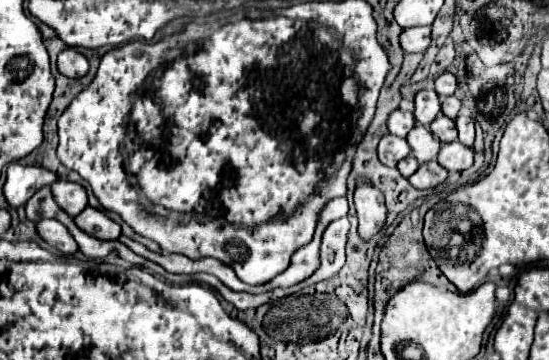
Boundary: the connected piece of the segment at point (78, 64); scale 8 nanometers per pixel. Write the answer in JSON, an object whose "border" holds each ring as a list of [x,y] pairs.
{"border":[[[64,49],[58,55],[58,71],[66,77],[84,77],[88,73],[88,59],[76,49]]]}

